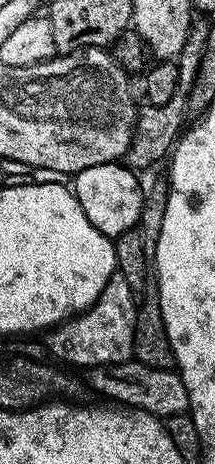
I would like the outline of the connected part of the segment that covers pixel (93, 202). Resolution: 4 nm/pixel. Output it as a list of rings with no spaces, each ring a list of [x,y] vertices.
[[[119,162],[97,164],[93,168],[85,168],[80,174],[74,175],[75,199],[81,204],[81,212],[89,216],[89,224],[93,224],[97,232],[114,240],[125,231],[138,227],[145,201],[145,190],[139,187],[139,178],[140,175],[130,166]]]

